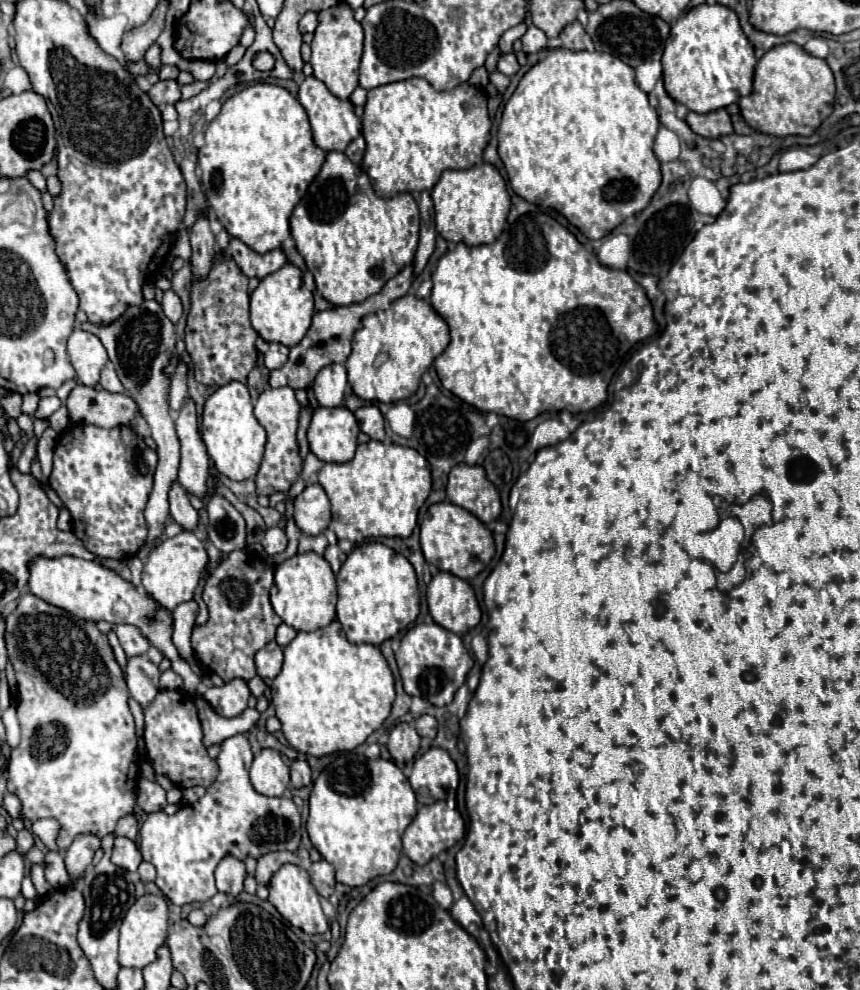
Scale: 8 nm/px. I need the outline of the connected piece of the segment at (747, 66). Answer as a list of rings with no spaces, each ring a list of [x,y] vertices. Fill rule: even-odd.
[[[701,4],[691,8],[683,18],[679,18],[671,26],[671,36],[665,42],[665,52],[663,52],[663,80],[665,80],[665,90],[667,94],[687,106],[691,112],[697,114],[707,114],[719,108],[725,108],[729,104],[735,104],[739,98],[747,96],[751,92],[751,82],[753,82],[753,68],[755,68],[755,54],[751,42],[745,38],[737,14],[729,10],[727,6],[721,4]]]

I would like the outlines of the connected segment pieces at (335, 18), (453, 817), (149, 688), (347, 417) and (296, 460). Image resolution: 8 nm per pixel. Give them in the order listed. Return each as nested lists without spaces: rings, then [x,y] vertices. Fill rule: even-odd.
[[[337,4],[335,8],[319,12],[319,26],[315,30],[315,38],[311,42],[311,66],[313,76],[321,80],[331,94],[335,94],[341,100],[349,100],[351,92],[359,86],[359,62],[363,52],[363,28],[353,18],[353,10],[347,4]]]
[[[435,802],[429,806],[423,806],[415,820],[407,826],[407,830],[403,832],[403,852],[405,856],[409,856],[415,864],[425,866],[431,858],[439,856],[441,852],[449,850],[451,846],[455,846],[459,840],[463,840],[466,834],[464,820],[457,808],[449,807],[445,802]]]
[[[133,656],[127,658],[125,678],[131,698],[135,698],[141,706],[147,706],[159,692],[161,670],[147,656]]]
[[[345,406],[337,410],[317,408],[307,430],[309,450],[325,464],[349,462],[357,448],[357,436],[357,420]]]
[[[289,386],[267,388],[255,404],[255,416],[257,416],[259,424],[267,430],[263,462],[255,476],[257,494],[261,494],[261,496],[269,496],[273,492],[287,492],[289,486],[299,478],[299,472],[303,468],[303,462],[301,462],[299,450],[297,450],[297,440],[295,440],[297,426],[299,426],[299,412],[301,412],[301,406],[295,400],[295,392]]]

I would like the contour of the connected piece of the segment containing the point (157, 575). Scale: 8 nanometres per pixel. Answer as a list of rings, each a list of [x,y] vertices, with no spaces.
[[[179,532],[175,538],[163,540],[155,546],[143,568],[143,588],[145,592],[165,610],[175,610],[181,602],[189,602],[199,582],[199,572],[207,566],[207,552],[203,542],[189,532]]]

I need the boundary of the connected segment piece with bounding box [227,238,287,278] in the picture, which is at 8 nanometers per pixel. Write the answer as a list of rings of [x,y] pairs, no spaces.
[[[231,238],[227,252],[247,278],[265,278],[265,276],[277,272],[287,262],[281,248],[271,250],[267,254],[257,254],[235,238]]]

